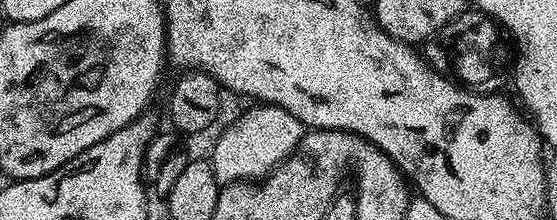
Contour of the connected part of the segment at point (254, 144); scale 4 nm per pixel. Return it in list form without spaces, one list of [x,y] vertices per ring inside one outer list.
[[[260,103],[258,106],[251,106],[247,113],[240,120],[235,120],[215,140],[215,149],[209,155],[211,169],[219,179],[220,185],[237,184],[240,182],[258,182],[264,176],[269,175],[286,156],[291,155],[301,142],[305,126],[289,110],[285,110],[276,104]]]

